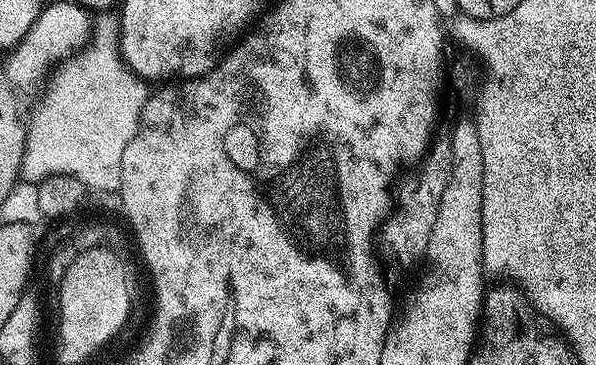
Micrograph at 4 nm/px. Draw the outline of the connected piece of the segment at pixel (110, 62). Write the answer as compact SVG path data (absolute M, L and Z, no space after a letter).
M94 33L91 38L91 43L81 53L76 56L66 59L53 73L53 80L49 84L49 92L45 96L45 104L38 108L37 119L31 122L27 128L25 137L25 159L21 165L21 178L26 182L34 182L40 184L45 178L45 174L53 174L58 171L61 173L77 174L77 177L84 178L85 182L93 183L95 186L110 187L115 186L118 176L118 158L123 158L123 151L126 150L127 144L131 144L131 140L136 136L138 130L141 129L141 113L147 104L151 93L150 87L144 79L138 77L137 74L132 74L125 61L121 59L119 49L119 38L116 33L100 34Z

